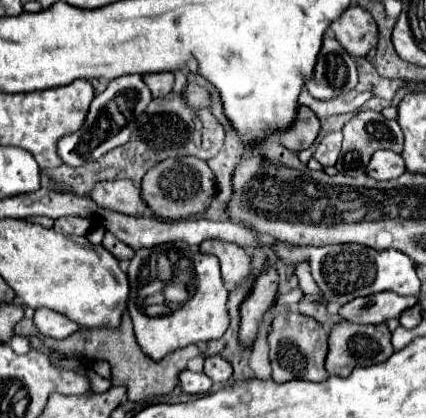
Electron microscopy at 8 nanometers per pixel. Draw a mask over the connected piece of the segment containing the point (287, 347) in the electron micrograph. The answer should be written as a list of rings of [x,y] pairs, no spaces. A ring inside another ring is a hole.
[[[299,313],[277,315],[269,333],[269,361],[273,367],[273,381],[283,383],[291,379],[303,379],[319,383],[327,377],[325,355],[327,355],[327,333],[315,319]]]

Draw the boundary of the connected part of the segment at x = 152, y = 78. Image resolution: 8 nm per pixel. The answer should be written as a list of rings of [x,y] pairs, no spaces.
[[[149,73],[149,75],[143,75],[143,79],[151,89],[153,97],[165,97],[173,91],[173,83],[175,83],[173,73]]]

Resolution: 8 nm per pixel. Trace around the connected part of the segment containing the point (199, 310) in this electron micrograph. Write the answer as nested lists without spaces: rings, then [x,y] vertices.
[[[197,253],[193,259],[193,265],[197,269],[197,289],[195,289],[195,295],[185,305],[181,305],[179,309],[175,309],[169,315],[159,315],[159,317],[149,317],[145,313],[141,313],[141,317],[139,317],[133,313],[132,322],[135,325],[137,341],[143,349],[143,353],[147,353],[155,361],[163,359],[171,351],[191,345],[191,343],[219,339],[229,325],[227,289],[223,287],[223,281],[221,281],[219,259],[205,255],[205,253]]]

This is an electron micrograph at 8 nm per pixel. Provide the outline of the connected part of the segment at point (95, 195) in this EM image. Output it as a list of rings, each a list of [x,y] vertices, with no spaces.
[[[127,179],[99,181],[89,195],[101,209],[117,211],[123,215],[145,215],[147,205],[143,205],[141,189]]]

